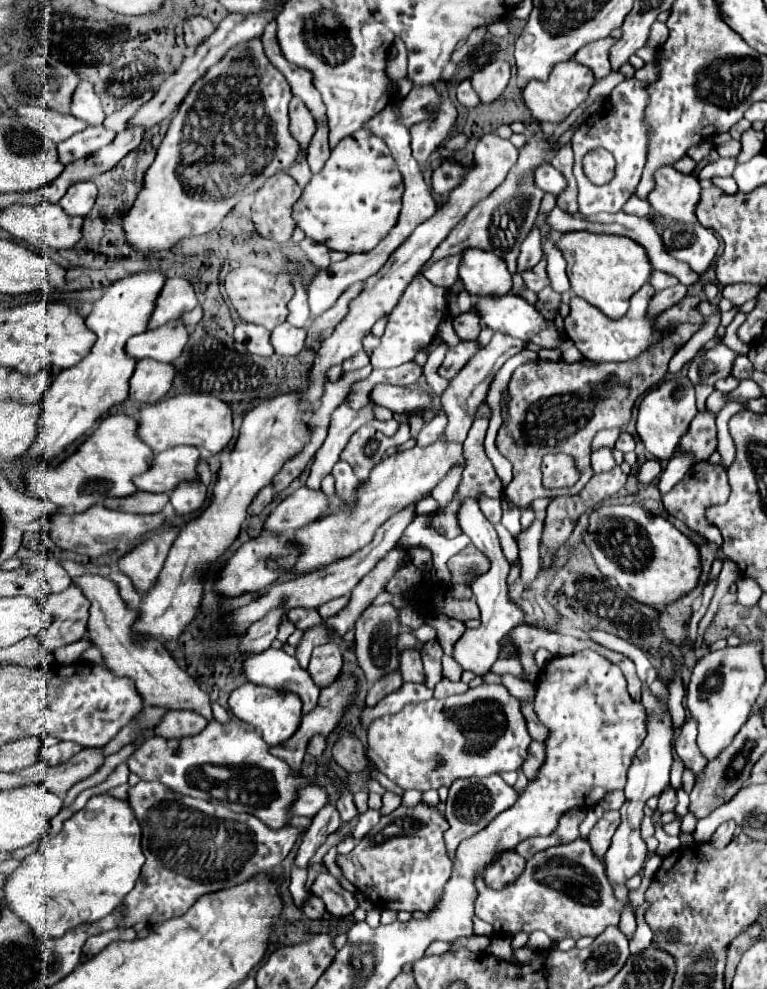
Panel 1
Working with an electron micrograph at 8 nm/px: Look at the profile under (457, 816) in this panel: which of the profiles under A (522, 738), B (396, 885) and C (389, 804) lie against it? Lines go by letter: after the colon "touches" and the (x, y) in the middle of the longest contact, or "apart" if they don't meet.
A: touches (475, 776)
B: touches (448, 824)
C: apart

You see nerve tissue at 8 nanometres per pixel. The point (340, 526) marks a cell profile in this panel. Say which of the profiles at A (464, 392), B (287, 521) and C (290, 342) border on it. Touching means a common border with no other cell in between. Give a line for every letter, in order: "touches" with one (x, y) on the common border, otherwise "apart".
A: touches (450, 440)
B: touches (310, 523)
C: apart

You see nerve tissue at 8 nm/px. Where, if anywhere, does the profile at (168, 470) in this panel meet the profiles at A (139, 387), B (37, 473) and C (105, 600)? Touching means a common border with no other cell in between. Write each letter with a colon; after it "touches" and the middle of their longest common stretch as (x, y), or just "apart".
A: apart
B: touches (142, 473)
C: apart

